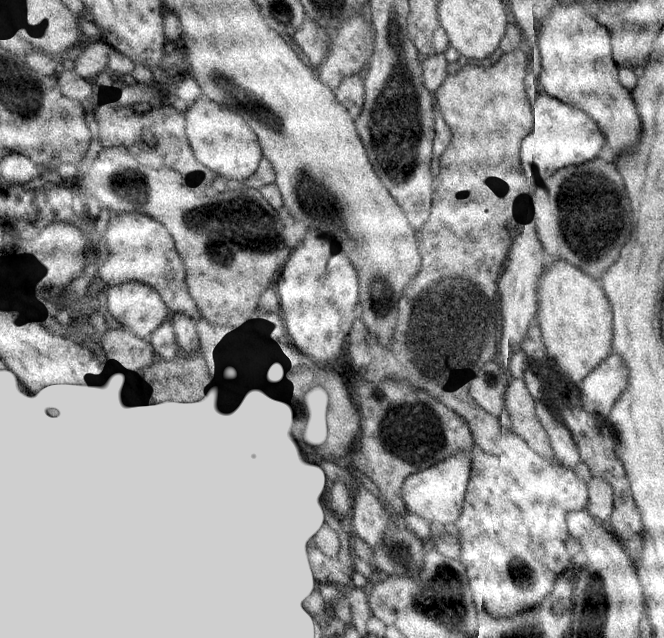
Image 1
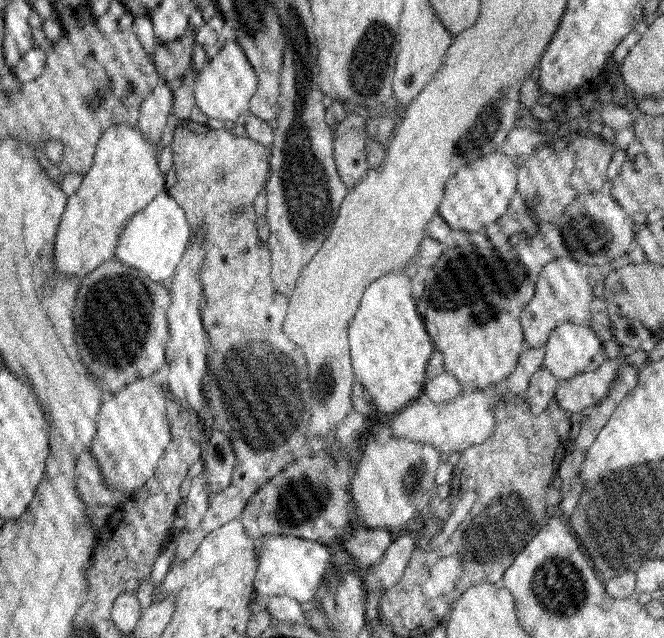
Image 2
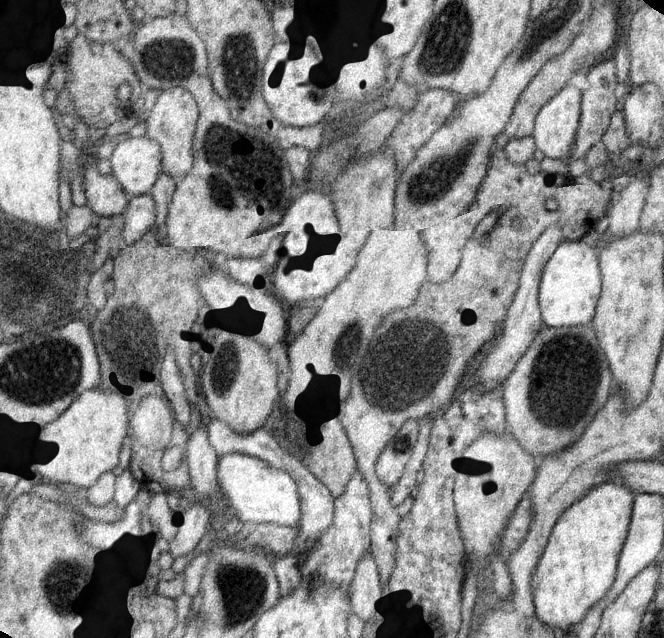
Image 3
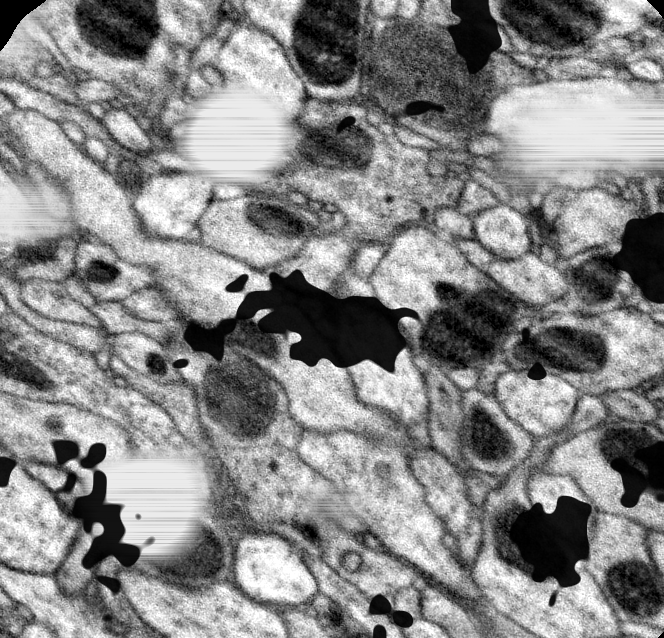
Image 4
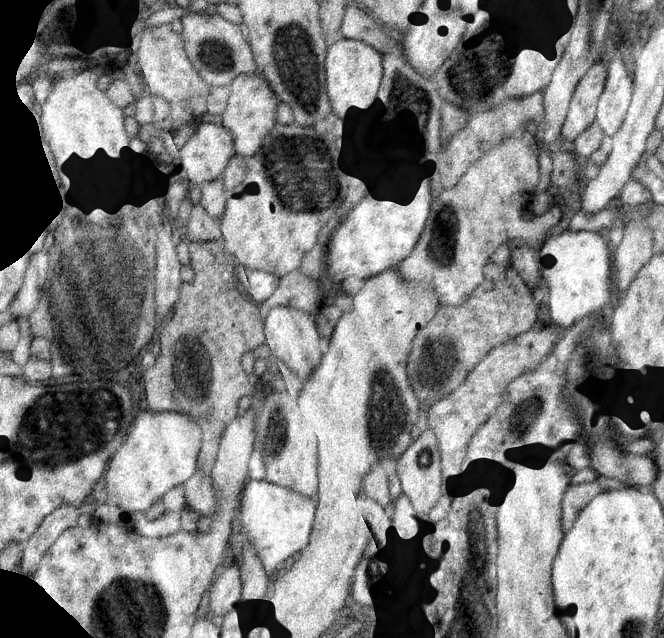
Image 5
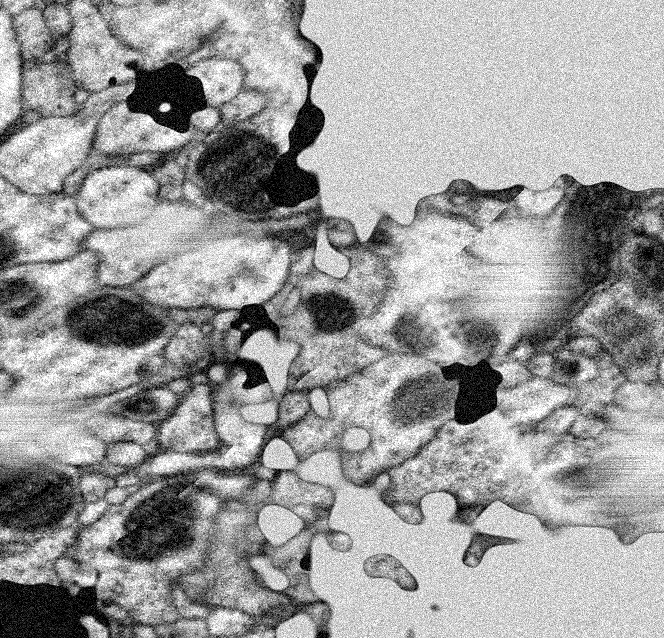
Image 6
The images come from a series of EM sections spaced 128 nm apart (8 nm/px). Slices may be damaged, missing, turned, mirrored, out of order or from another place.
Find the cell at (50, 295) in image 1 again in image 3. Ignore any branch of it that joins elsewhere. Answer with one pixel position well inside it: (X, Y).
(97, 73)

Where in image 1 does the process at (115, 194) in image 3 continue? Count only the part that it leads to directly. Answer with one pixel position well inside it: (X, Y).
(129, 352)

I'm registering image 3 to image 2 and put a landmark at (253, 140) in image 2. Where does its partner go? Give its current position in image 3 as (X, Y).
(510, 158)

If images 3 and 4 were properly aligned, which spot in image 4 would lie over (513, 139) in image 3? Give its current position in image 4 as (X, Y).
(426, 595)

